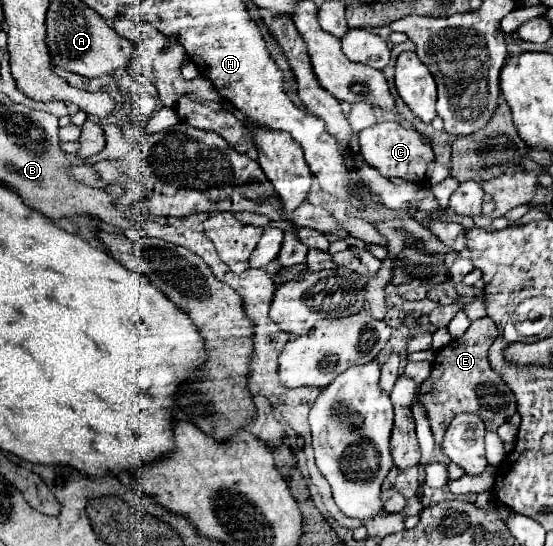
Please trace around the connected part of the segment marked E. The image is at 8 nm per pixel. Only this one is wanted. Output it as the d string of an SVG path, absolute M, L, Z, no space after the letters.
M478 318L470 324L470 328L460 336L460 340L454 340L452 344L444 346L436 352L436 360L432 366L432 374L422 382L418 400L422 402L424 410L428 412L430 428L436 438L436 446L442 444L442 438L458 414L476 414L484 420L486 430L496 430L504 422L510 420L510 416L516 412L516 400L506 382L490 368L488 364L488 348L496 340L498 330L490 318Z

